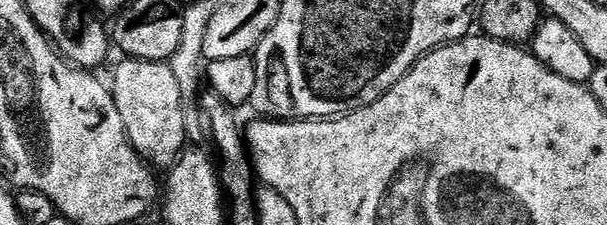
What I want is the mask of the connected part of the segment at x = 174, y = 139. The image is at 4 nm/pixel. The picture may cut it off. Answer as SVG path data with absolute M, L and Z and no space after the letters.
M129 58L119 61L114 68L112 91L116 110L120 110L120 119L124 122L130 144L151 169L169 170L174 167L188 144L186 108L180 86L176 83L176 74L172 74L170 65L166 62Z

